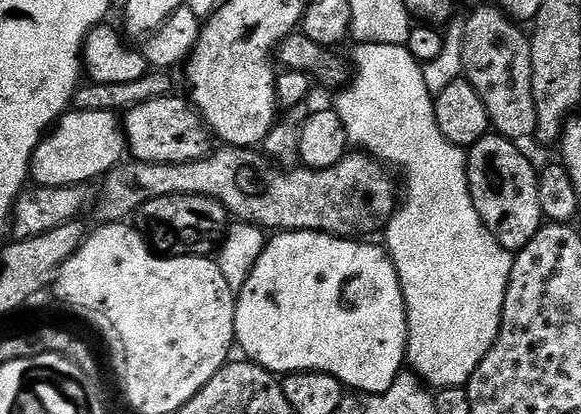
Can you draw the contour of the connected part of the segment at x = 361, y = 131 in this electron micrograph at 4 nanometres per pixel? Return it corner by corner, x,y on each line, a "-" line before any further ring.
364,43
353,49
352,81
337,91
336,109
340,120
351,143
359,151
377,158
395,171
402,170
406,177
400,205
384,231
384,245
394,261
404,292
408,320
406,360
409,369
414,369
434,388
465,387
500,332
514,254
499,244
472,204
466,171
467,151
452,144
444,132
440,132
434,111
435,95
432,90
430,94
426,74
422,71
425,70
423,63
417,62
405,46
396,44

